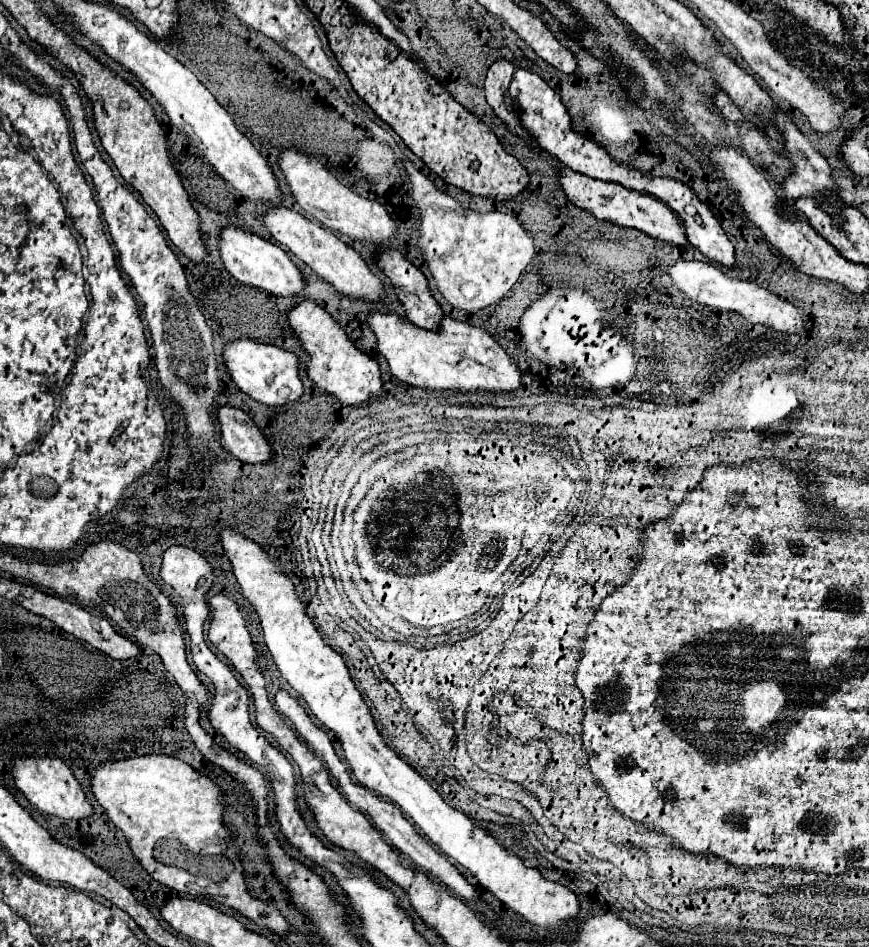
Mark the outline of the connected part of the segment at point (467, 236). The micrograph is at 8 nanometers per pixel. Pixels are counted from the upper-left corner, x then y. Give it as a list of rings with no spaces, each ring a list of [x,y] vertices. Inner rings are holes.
[[[355,108],[355,112],[363,118],[367,128],[373,134],[381,134],[381,140],[385,140],[405,162],[415,208],[419,210],[421,220],[417,248],[421,250],[421,256],[425,258],[429,272],[437,282],[437,290],[443,294],[447,304],[471,314],[501,300],[517,282],[525,266],[531,262],[533,238],[521,228],[521,224],[513,216],[507,216],[497,210],[479,214],[461,208],[453,196],[439,192],[439,188],[429,178],[425,178],[411,162],[407,162],[407,158],[391,140],[391,134],[387,130],[383,130],[359,108]]]

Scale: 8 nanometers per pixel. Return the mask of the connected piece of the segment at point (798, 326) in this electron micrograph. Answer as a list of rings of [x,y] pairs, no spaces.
[[[679,260],[677,264],[671,266],[669,274],[673,278],[673,284],[681,292],[685,292],[691,300],[705,304],[705,306],[725,310],[725,312],[735,312],[751,324],[763,324],[763,326],[771,328],[773,332],[781,332],[781,334],[799,334],[805,326],[803,312],[797,306],[793,306],[791,302],[771,294],[769,290],[765,290],[763,286],[759,286],[755,282],[741,280],[741,278],[729,278],[719,268],[715,268],[707,262],[697,262],[697,260],[683,262],[683,260]]]

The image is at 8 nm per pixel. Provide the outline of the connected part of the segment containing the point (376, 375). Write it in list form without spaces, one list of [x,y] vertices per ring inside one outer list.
[[[303,300],[289,310],[287,324],[301,348],[309,354],[309,362],[305,364],[309,380],[337,396],[343,404],[363,404],[377,398],[377,394],[383,390],[379,364],[353,346],[345,330],[325,312],[323,306],[313,300]]]

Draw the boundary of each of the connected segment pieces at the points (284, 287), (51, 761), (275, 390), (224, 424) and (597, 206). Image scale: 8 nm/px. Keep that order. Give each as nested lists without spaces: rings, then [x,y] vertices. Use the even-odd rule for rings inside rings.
[[[227,226],[227,228],[221,230],[219,256],[221,256],[221,262],[223,262],[225,270],[229,274],[233,274],[239,282],[261,288],[261,290],[267,290],[271,294],[297,296],[305,286],[299,268],[291,262],[287,252],[283,252],[277,244],[265,242],[263,238],[259,238],[259,236],[251,234],[251,232],[245,232],[241,228]]]
[[[21,756],[19,760],[13,760],[11,774],[13,774],[15,786],[25,794],[25,798],[47,814],[53,814],[59,818],[69,818],[69,820],[81,820],[81,818],[87,818],[93,810],[91,804],[87,802],[79,782],[71,774],[69,766],[65,762],[61,762],[59,758]]]
[[[235,340],[223,346],[223,364],[233,380],[233,384],[257,402],[267,406],[281,406],[297,400],[303,394],[303,384],[299,380],[297,356],[283,348],[261,344],[255,340]]]
[[[217,408],[217,420],[221,426],[221,446],[241,462],[265,462],[271,458],[271,446],[253,424],[253,420],[239,408]]]
[[[559,168],[559,184],[561,184],[565,196],[569,196],[571,204],[577,204],[579,208],[587,208],[587,212],[593,214],[597,220],[605,220],[605,222],[617,224],[617,226],[637,228],[653,238],[673,242],[677,246],[689,244],[685,238],[681,220],[669,210],[669,206],[661,204],[661,200],[653,200],[647,194],[627,190],[615,182],[603,182],[603,180],[595,180],[589,176],[581,176],[579,172],[573,172],[569,168]]]

